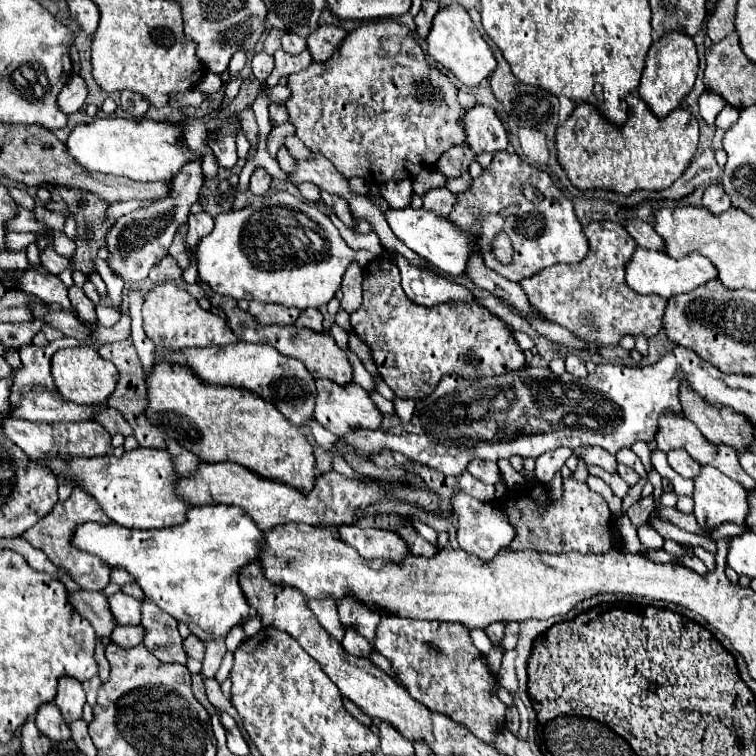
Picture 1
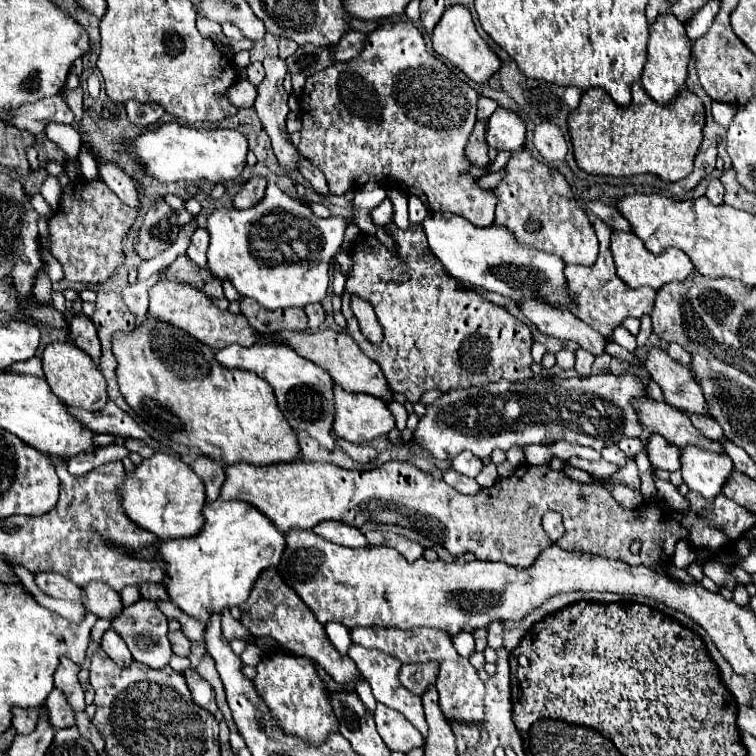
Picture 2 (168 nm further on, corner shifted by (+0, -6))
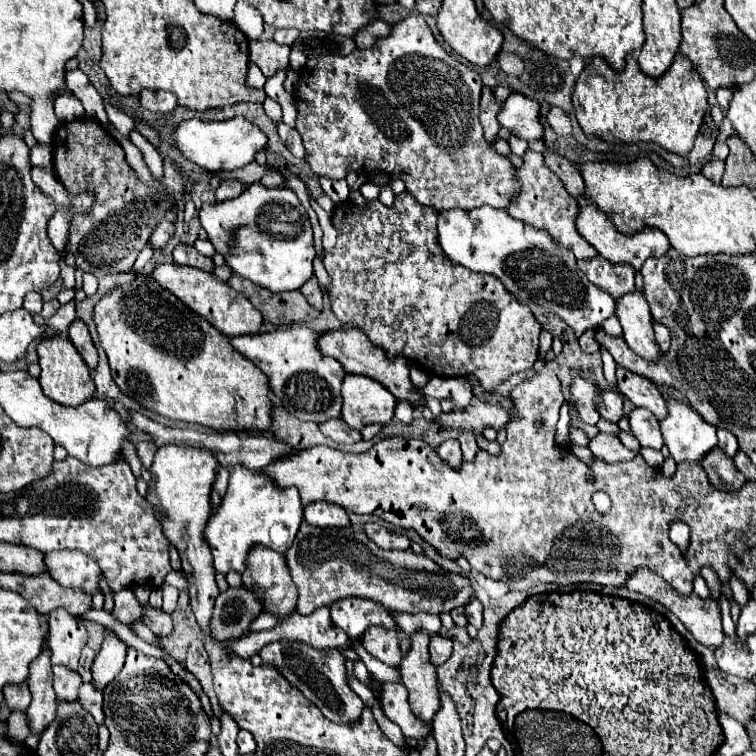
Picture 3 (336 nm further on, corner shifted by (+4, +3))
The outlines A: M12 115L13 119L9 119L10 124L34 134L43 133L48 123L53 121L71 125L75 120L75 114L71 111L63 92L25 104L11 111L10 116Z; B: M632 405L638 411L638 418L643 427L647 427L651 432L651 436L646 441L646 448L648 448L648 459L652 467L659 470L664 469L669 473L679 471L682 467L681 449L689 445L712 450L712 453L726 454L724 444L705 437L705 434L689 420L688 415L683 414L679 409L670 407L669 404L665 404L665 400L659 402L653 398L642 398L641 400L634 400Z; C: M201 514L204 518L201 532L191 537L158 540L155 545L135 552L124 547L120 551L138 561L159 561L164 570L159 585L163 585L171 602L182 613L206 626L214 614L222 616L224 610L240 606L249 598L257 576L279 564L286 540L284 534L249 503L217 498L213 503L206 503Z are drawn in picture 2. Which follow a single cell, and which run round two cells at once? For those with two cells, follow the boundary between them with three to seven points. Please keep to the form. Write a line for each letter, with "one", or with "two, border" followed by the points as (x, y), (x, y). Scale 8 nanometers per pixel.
A: one
B: two, border (651, 434), (660, 434), (666, 440), (681, 448)
C: one

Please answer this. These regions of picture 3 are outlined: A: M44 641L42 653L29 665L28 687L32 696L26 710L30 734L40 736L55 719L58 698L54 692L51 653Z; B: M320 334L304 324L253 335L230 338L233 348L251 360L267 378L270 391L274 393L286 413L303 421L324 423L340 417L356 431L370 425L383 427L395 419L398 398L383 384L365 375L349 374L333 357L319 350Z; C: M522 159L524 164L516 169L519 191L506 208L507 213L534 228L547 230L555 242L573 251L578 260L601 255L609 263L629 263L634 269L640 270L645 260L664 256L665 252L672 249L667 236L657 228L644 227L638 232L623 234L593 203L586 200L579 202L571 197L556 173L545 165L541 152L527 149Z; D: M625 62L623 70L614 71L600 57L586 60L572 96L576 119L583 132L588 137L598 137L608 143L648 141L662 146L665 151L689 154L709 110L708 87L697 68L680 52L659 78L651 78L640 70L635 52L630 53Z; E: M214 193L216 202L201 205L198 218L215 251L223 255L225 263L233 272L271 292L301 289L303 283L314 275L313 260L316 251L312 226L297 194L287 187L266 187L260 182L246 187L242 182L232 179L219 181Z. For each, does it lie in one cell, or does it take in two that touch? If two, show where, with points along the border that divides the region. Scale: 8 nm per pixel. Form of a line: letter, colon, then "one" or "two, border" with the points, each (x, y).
A: one
B: two, border (347, 373), (341, 380), (340, 394), (342, 403), (340, 416)
C: two, border (579, 202), (578, 210), (574, 217), (574, 226), (576, 231), (598, 254)
D: one
E: two, border (246, 187), (235, 197), (216, 201)

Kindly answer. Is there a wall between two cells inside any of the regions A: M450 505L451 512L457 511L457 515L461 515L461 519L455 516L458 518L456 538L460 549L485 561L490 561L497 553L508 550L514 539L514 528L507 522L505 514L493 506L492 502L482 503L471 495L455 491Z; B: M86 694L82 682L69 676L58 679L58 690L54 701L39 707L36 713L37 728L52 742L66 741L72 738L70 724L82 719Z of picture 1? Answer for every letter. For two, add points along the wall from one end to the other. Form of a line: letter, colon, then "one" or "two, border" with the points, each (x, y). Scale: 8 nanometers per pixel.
A: one
B: two, border (54, 701), (64, 720), (69, 724)

